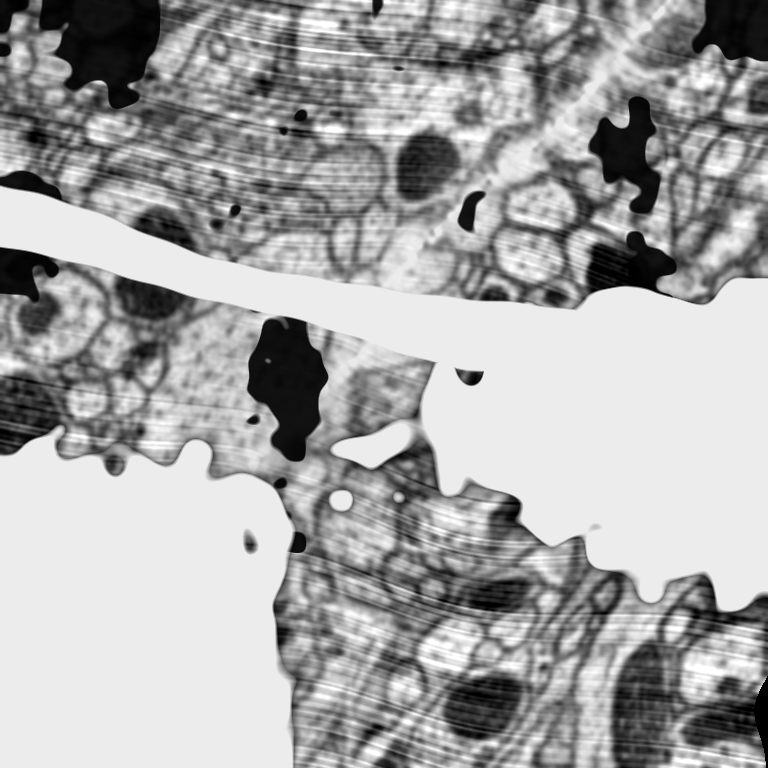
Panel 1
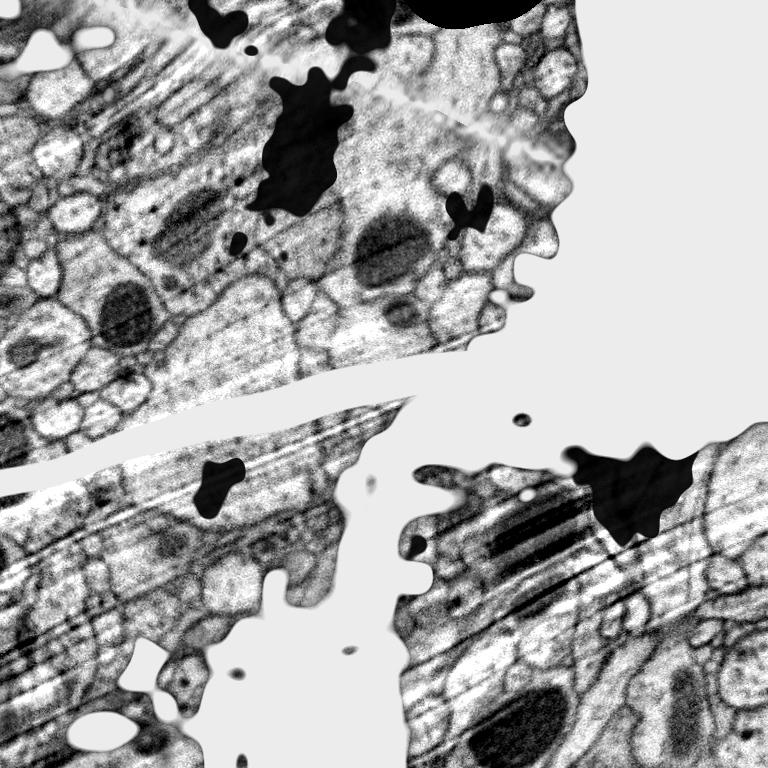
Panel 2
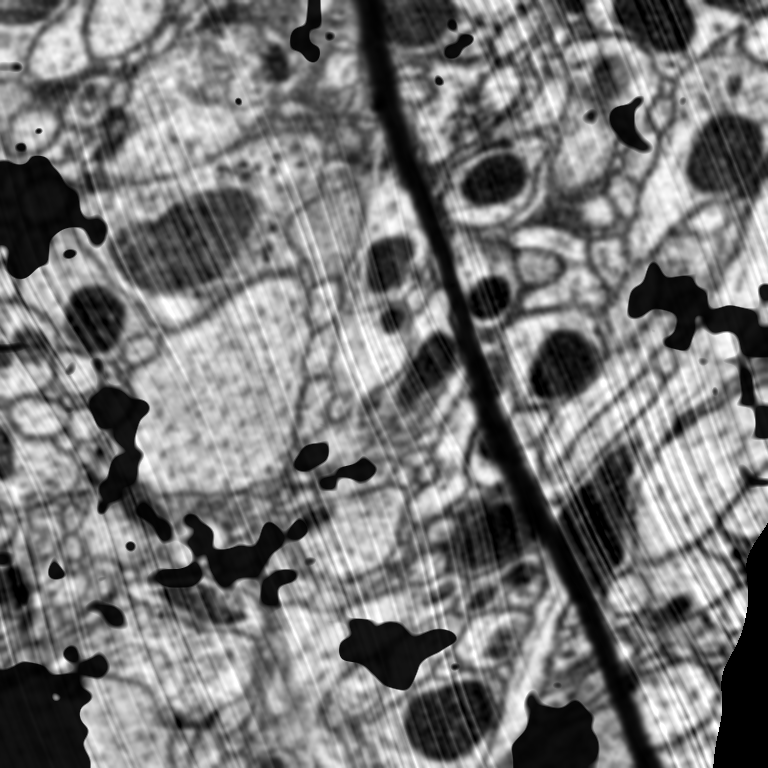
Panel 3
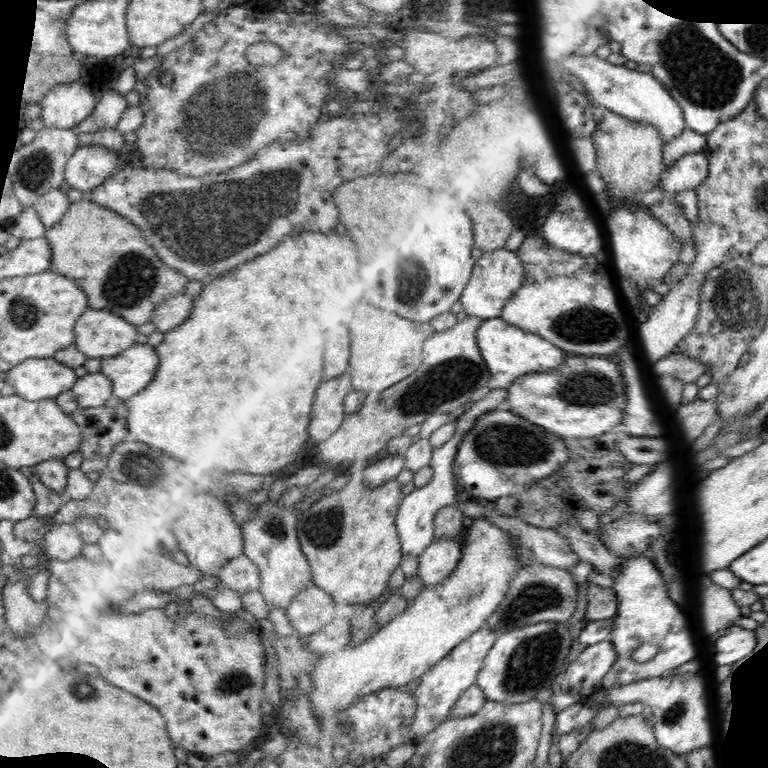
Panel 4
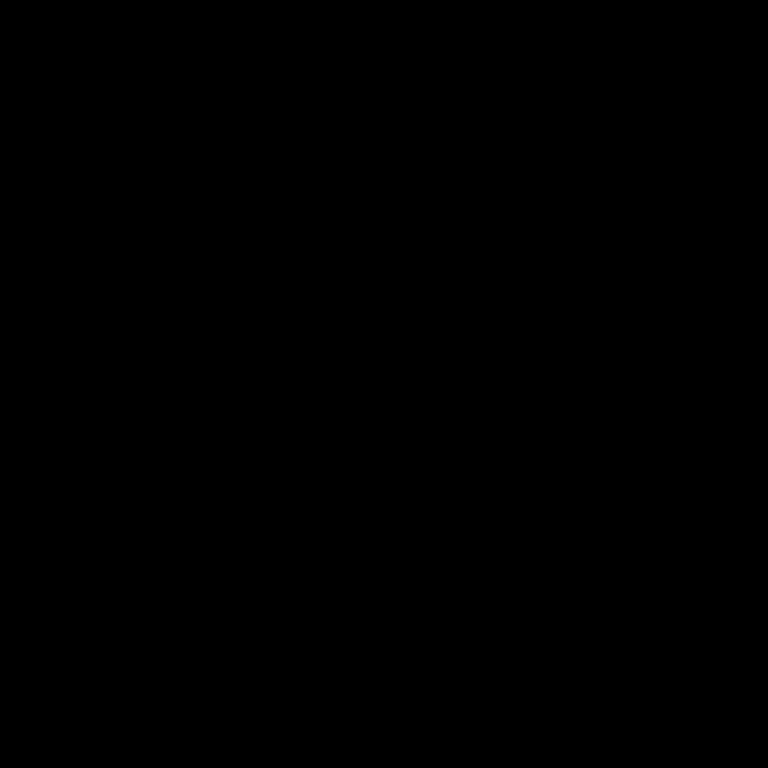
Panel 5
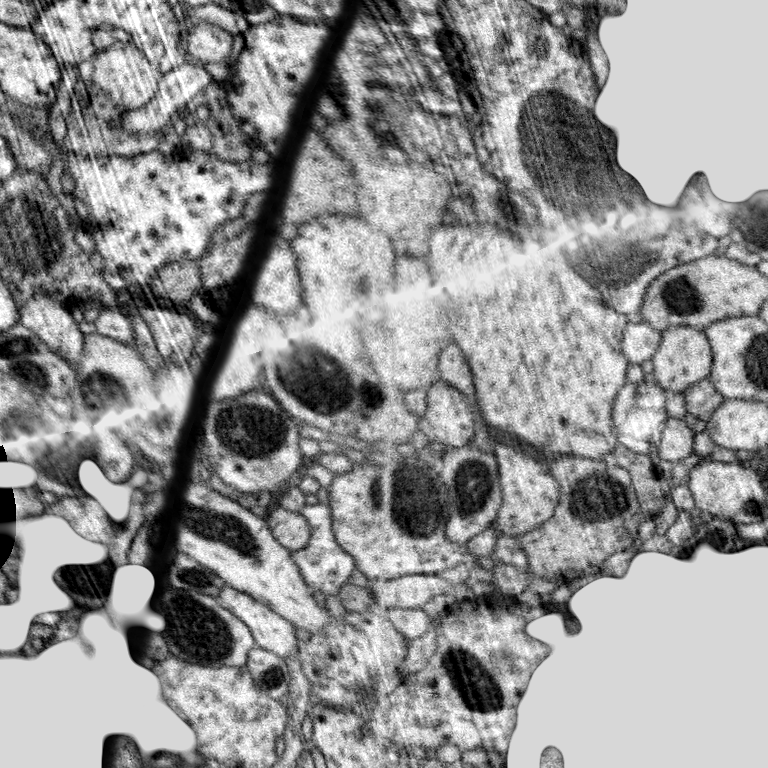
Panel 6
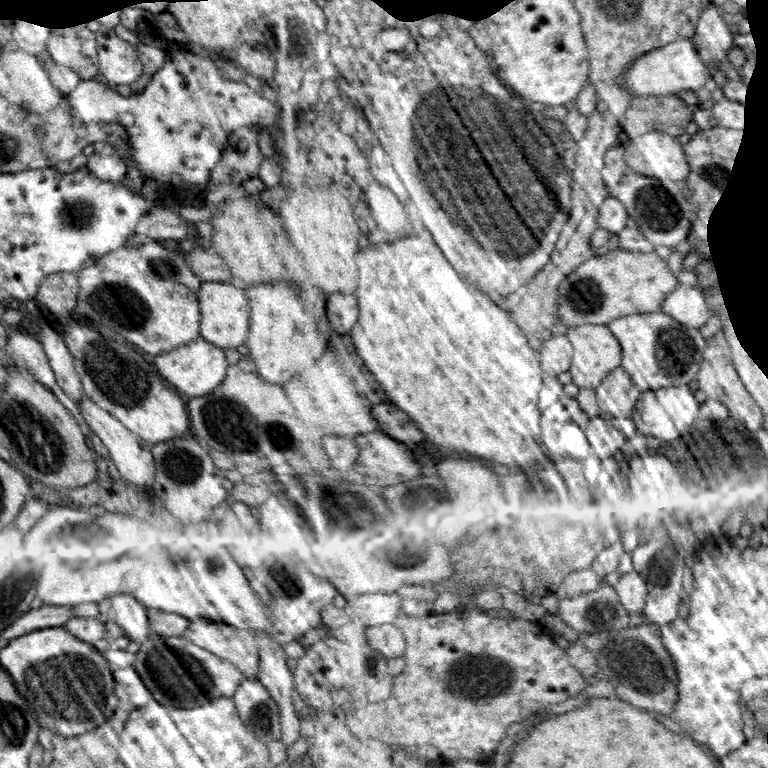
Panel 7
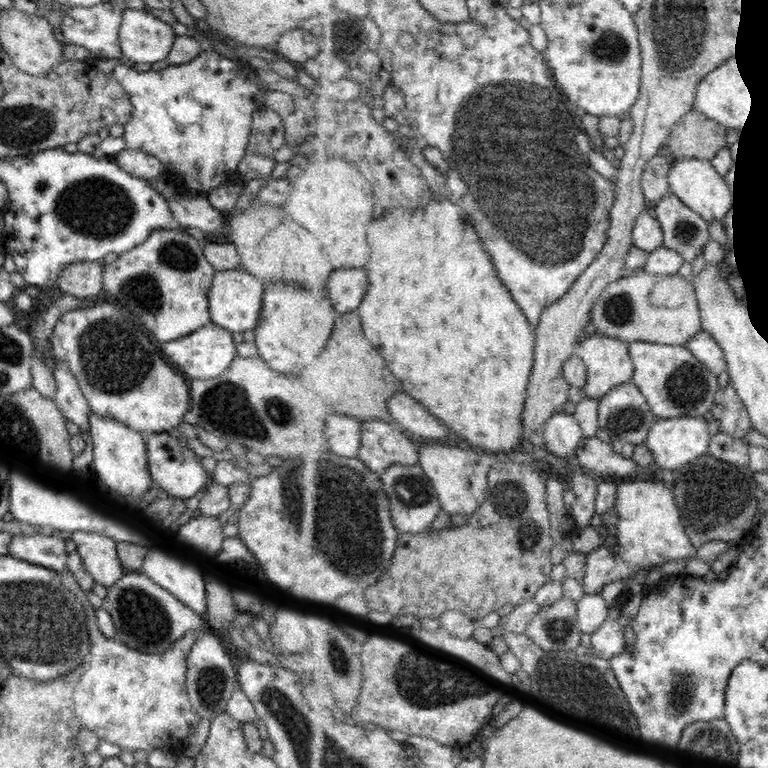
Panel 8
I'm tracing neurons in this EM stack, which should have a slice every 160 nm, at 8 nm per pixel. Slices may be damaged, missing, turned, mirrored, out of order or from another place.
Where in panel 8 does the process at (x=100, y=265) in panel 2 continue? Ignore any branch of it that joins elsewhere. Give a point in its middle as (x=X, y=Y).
(x=650, y=307)

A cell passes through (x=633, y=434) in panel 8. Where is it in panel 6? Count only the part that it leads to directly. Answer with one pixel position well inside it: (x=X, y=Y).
(x=702, y=401)

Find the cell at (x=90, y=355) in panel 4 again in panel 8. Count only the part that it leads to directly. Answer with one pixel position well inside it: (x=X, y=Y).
(x=610, y=363)

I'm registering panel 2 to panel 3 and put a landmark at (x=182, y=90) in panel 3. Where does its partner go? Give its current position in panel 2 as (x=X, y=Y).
(x=168, y=95)

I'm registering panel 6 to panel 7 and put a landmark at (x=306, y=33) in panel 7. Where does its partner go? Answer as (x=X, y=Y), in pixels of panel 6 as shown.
(x=398, y=2)

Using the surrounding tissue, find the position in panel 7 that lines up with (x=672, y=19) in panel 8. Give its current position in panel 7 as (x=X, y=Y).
(x=620, y=0)

